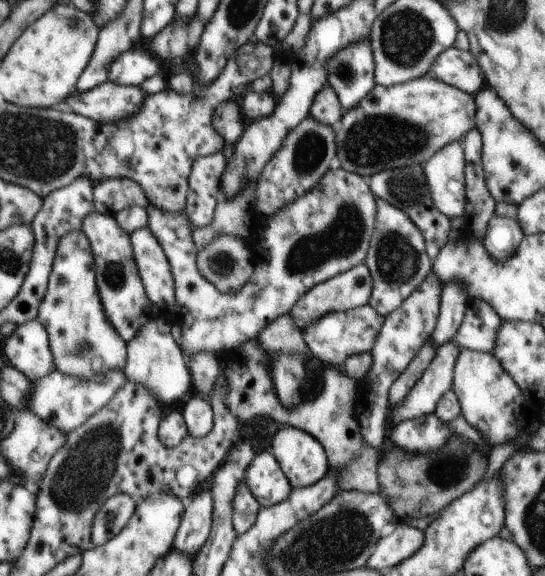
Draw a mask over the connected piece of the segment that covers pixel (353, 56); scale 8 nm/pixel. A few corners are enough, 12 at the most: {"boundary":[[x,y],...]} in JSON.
{"boundary":[[369,38],[330,56],[328,84],[345,113],[374,88]]}

